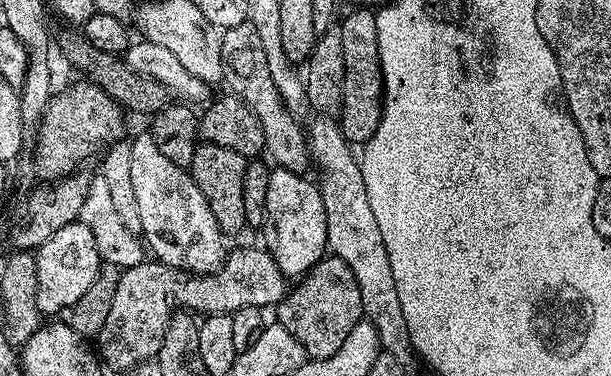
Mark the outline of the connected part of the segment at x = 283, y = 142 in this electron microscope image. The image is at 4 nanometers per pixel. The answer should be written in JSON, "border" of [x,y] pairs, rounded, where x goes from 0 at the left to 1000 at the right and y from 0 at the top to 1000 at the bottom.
{"border":[[[404,51],[393,66],[372,74],[362,96],[365,218],[368,229],[373,226],[372,239],[396,263],[424,314],[426,332],[432,340],[437,415],[453,444],[499,463],[511,423],[504,394],[504,364],[499,340],[491,338],[486,309],[476,303],[465,282],[457,239],[445,215],[432,120],[427,117],[419,72]]]}

